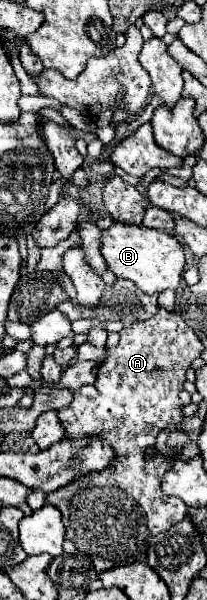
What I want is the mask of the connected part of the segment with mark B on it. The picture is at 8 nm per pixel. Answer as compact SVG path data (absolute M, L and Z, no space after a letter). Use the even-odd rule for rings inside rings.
M114 223L110 229L102 231L102 255L116 277L136 283L136 287L146 295L156 295L164 289L176 291L182 281L184 249L172 233L148 229L144 225Z

